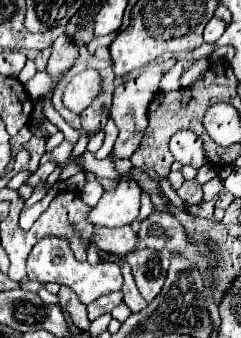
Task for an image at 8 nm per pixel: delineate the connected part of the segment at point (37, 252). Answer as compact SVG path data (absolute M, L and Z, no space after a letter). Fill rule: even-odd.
M47 237L43 241L39 241L39 245L35 245L35 249L31 251L31 257L27 259L27 277L33 279L33 281L39 281L39 283L59 283L59 285L67 285L71 287L79 301L89 305L93 303L97 297L105 295L105 293L111 293L111 291L121 291L121 285L123 285L123 277L121 277L121 269L117 265L111 265L111 263L99 263L95 267L91 267L87 261L79 263L75 261L67 241L59 239L59 237Z

